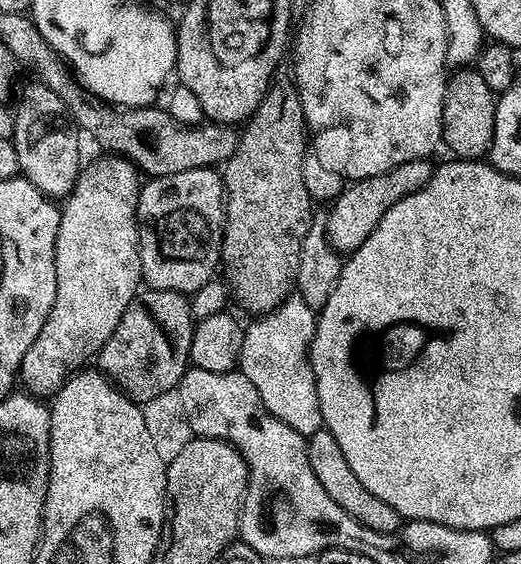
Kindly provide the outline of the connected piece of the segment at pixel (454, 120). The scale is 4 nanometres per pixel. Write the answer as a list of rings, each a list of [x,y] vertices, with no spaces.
[[[462,68],[449,75],[442,109],[442,141],[455,159],[482,160],[489,155],[496,112],[496,91],[484,84],[477,68]]]

